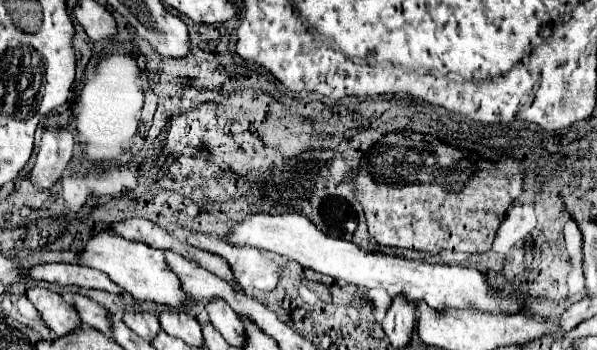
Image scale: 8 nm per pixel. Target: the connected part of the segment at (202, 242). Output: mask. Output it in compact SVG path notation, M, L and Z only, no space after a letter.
M192 230L186 240L196 248L202 248L226 258L242 288L258 288L264 292L276 288L280 266L272 258L260 254L256 248L230 246L230 242L198 230Z

